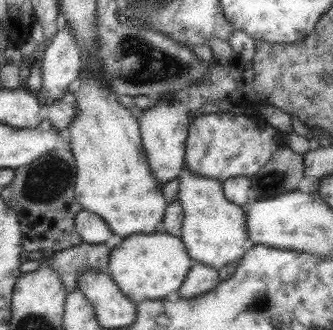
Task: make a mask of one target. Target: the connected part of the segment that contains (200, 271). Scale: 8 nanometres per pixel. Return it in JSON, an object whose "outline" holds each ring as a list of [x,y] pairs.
{"outline":[[[192,263],[182,285],[175,292],[176,297],[190,299],[210,291],[219,282],[219,273],[209,265]]]}

